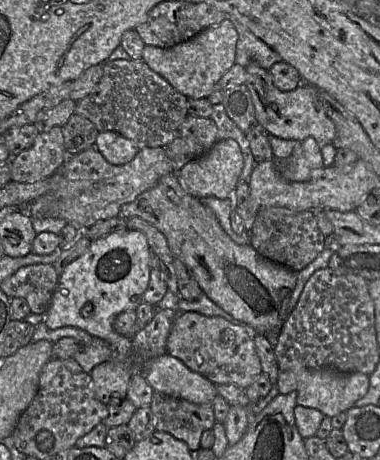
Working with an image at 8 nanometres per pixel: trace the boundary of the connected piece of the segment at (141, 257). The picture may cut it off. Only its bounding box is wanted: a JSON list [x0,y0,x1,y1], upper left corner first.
[43,231,150,358]

